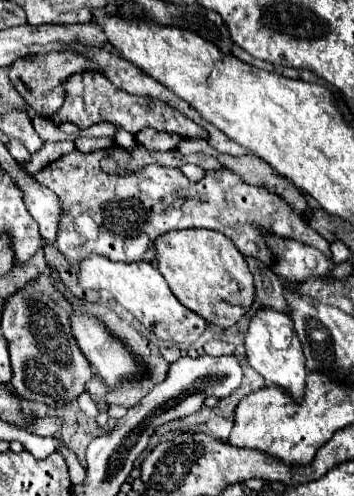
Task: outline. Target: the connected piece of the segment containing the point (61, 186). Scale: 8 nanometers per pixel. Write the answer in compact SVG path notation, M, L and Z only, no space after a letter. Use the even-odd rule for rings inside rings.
M73 150L39 170L35 180L53 190L59 196L61 206L73 206L75 216L71 216L71 224L63 224L63 220L59 222L57 248L75 266L83 256L87 256L87 252L99 252L101 256L121 262L147 260L153 264L153 242L157 236L171 232L171 228L193 226L207 226L211 230L223 232L233 240L241 254L253 256L263 264L273 262L273 256L265 246L265 234L299 240L319 248L325 256L331 258L329 242L309 226L303 214L293 212L285 200L271 194L263 186L251 186L243 182L229 168L207 170L199 182L191 182L179 168L167 168L161 164L147 164L141 170L113 176L101 170L95 152L81 154L79 150ZM83 214L99 226L99 238L89 240L83 234L81 224L75 224L81 222Z

